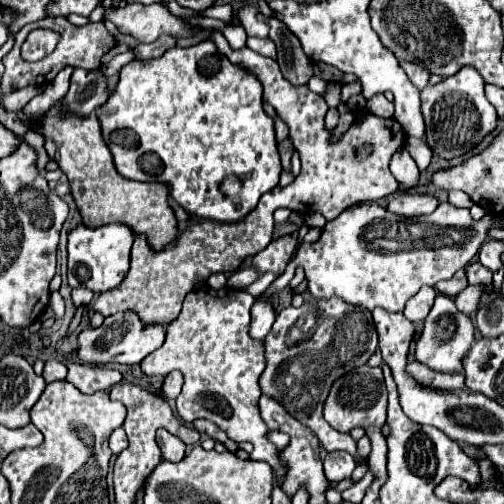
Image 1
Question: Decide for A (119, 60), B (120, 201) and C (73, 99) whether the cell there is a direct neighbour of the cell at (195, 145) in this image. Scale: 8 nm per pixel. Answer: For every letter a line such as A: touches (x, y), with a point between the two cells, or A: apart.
A: touches (124, 66)
B: touches (114, 165)
C: touches (104, 103)

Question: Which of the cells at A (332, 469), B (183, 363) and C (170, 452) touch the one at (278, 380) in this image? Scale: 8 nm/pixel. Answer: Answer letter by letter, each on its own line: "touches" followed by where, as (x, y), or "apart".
A: touches (345, 451)
B: touches (263, 368)
C: apart

